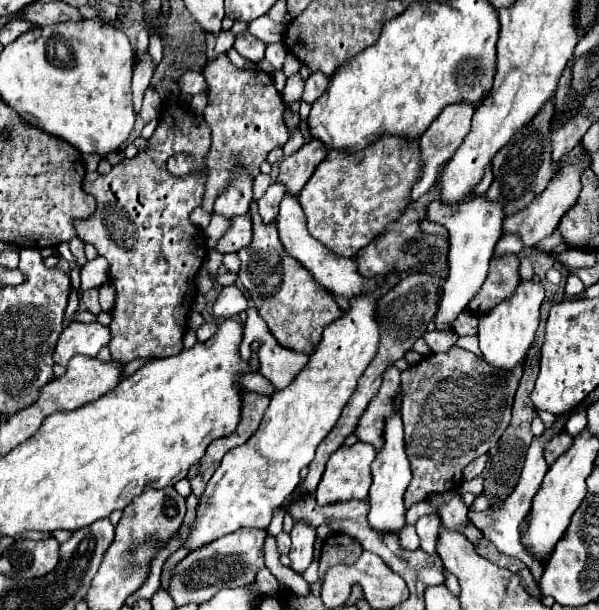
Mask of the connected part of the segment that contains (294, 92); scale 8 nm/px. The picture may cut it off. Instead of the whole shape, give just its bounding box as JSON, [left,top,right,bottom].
[283,75,303,103]

